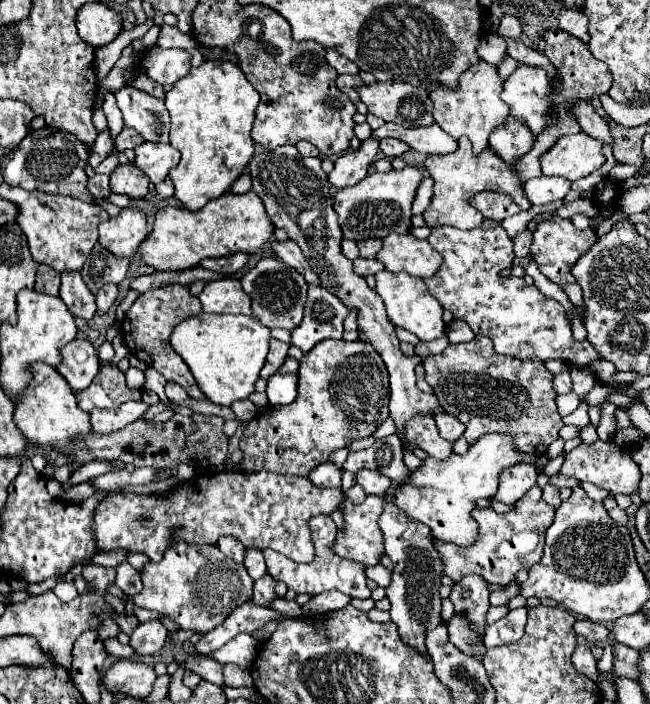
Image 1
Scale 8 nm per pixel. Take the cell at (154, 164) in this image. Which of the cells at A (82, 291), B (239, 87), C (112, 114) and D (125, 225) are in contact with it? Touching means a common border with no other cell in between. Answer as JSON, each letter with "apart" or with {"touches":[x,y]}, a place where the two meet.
{"A":"apart","B":{"touches":[179,159]},"C":"apart","D":"apart"}

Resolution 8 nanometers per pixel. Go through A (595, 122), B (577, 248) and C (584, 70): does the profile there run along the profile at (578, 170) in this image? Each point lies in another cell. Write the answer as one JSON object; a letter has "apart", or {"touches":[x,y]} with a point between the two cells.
{"A":{"touches":[593,137]},"B":"apart","C":{"touches":[552,146]}}

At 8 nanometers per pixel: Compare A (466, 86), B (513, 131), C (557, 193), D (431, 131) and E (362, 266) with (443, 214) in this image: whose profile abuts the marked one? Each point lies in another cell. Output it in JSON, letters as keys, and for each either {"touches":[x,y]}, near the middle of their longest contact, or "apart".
{"A":{"touches":[472,144]},"B":{"touches":[499,156]},"C":{"touches":[525,194]},"D":{"touches":[447,153]},"E":"apart"}

